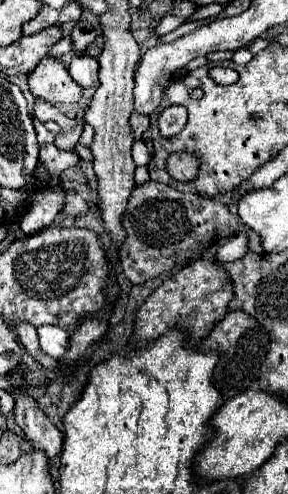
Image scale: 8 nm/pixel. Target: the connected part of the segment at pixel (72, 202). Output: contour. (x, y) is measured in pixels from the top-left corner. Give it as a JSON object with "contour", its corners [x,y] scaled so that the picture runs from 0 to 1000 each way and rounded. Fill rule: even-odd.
{"contour":[[[226,389],[226,393],[233,393],[233,409],[226,409],[226,421],[219,421],[226,433],[267,441],[267,437],[281,437],[309,421],[302,409],[274,393],[260,393],[260,389]]]}

